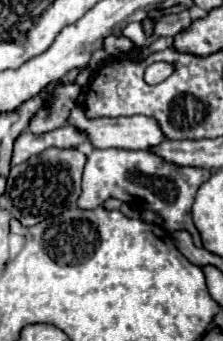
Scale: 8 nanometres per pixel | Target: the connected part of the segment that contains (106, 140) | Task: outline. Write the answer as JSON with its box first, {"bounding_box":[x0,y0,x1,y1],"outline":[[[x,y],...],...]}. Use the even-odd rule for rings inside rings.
{"bounding_box":[68,107,164,149],"outline":[[[74,107],[72,113],[70,113],[70,117],[68,117],[68,125],[76,127],[88,139],[88,143],[94,149],[110,149],[110,147],[118,147],[118,149],[148,149],[148,147],[158,145],[158,143],[164,141],[164,135],[162,135],[158,123],[152,117],[146,117],[146,115],[90,119],[82,111],[82,107]]]}

